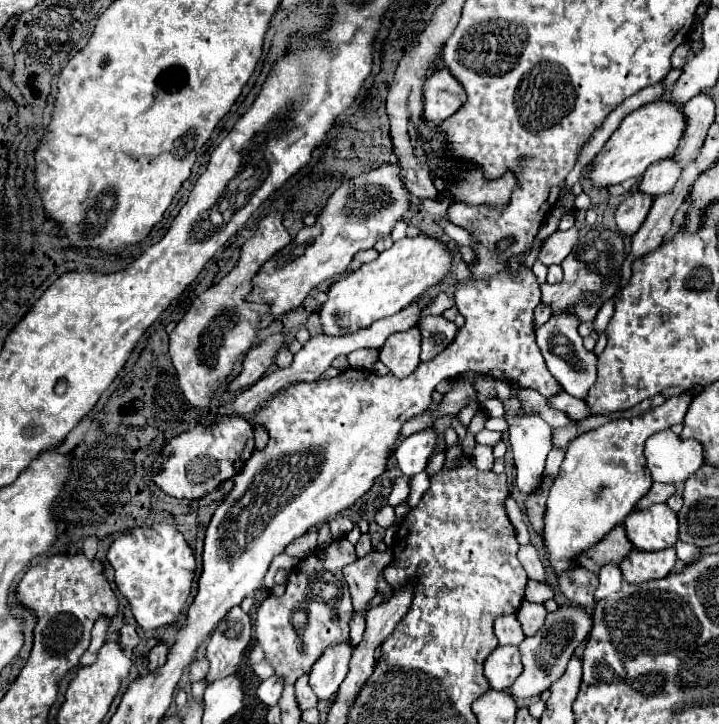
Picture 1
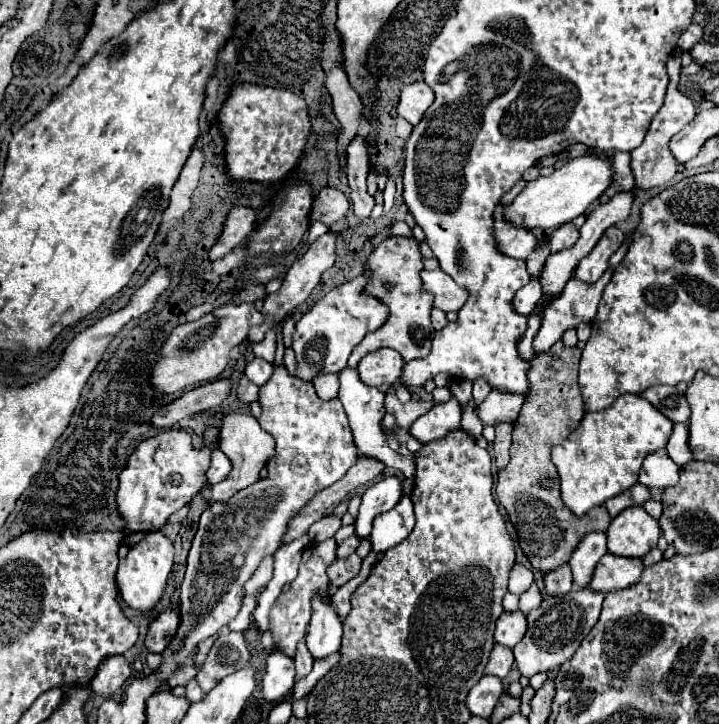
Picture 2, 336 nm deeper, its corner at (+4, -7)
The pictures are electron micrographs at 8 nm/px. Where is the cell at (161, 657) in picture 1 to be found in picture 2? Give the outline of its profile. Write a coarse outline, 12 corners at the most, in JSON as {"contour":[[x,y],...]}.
{"contour":[[178,608],[164,610],[148,628],[148,652],[162,652],[178,628]]}

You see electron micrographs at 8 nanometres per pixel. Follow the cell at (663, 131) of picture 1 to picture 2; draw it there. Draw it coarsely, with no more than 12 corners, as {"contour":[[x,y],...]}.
{"contour":[[586,154],[526,184],[504,208],[514,226],[556,228],[614,182]]}

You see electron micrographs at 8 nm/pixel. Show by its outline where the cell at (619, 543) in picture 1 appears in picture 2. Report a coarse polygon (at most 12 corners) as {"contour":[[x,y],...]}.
{"contour":[[582,350],[530,360],[496,494],[530,564],[552,572],[612,518],[578,520],[550,452],[584,418]]}

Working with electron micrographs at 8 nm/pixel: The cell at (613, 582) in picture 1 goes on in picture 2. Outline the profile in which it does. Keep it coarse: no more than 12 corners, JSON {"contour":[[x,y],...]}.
{"contour":[[606,534],[582,538],[568,562],[578,588],[588,588],[608,552]]}

